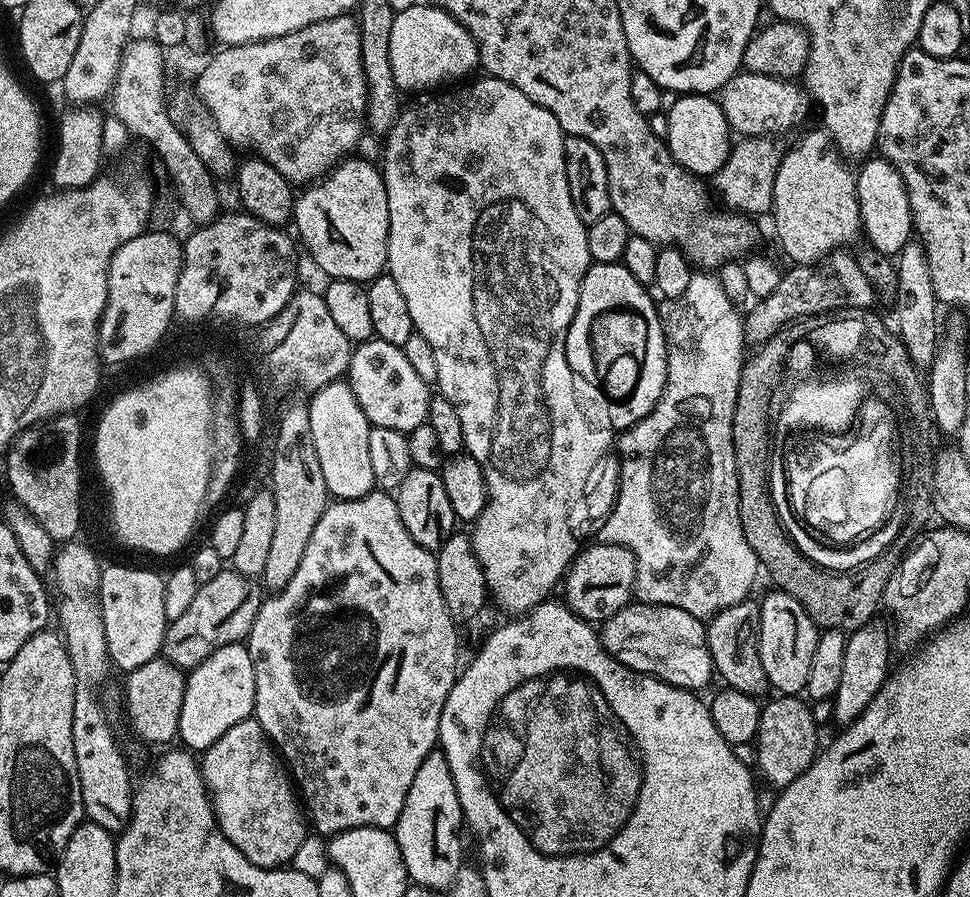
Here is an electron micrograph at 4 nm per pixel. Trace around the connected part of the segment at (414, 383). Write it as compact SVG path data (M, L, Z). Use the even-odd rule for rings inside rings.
M375 338L357 343L353 347L352 357L348 363L346 383L358 406L361 407L362 414L366 416L373 428L389 428L407 434L427 421L430 386L422 382L422 378L418 378L417 372L411 368L410 361L406 359L403 348Z

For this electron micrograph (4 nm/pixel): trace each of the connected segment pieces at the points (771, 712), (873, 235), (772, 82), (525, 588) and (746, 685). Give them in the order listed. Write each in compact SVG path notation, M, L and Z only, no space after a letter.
M777 695L776 700L769 699L760 709L760 725L755 743L760 744L758 756L763 770L776 790L784 788L798 774L802 774L818 755L816 748L816 731L818 725L812 716L807 699L800 696Z
M868 158L859 165L860 172L855 173L856 178L856 197L858 198L858 206L860 207L860 227L862 229L863 239L874 250L878 250L882 254L896 258L899 257L900 252L914 236L914 229L912 226L912 211L910 210L910 202L908 195L904 189L902 178L896 172L888 160L883 158Z
M744 70L726 81L718 93L718 103L729 129L740 138L768 138L771 132L788 128L800 116L801 89L792 82Z
M485 75L483 79L473 79L468 82L473 84L465 83L463 86L453 87L456 88L453 92L432 96L413 108L405 107L383 137L382 175L390 210L386 272L394 278L394 282L398 282L398 290L402 290L402 295L410 306L415 335L426 338L426 342L430 342L430 350L434 350L434 359L438 361L436 384L439 395L447 398L454 406L458 422L462 424L464 448L467 455L473 456L478 462L482 472L486 499L483 510L471 525L473 528L470 531L470 541L472 552L484 571L484 582L488 587L491 603L496 603L504 612L527 614L539 604L545 603L555 588L557 591L558 585L572 567L577 552L581 551L582 545L589 539L588 531L603 524L604 519L612 512L614 500L611 495L596 500L596 487L600 484L600 472L596 467L603 462L608 447L611 444L613 447L614 436L612 440L613 433L603 423L591 424L587 414L580 409L580 400L576 397L578 378L566 362L566 334L578 310L580 283L593 263L588 249L588 229L582 218L578 218L578 210L574 210L570 186L566 182L566 133L558 118L550 114L550 110L530 102L530 98L526 98L526 94L522 94L522 90L518 90L510 82L495 80L490 75Z
M749 598L734 606L724 608L717 616L711 617L706 631L708 649L712 655L711 667L717 673L718 671L724 672L723 683L747 696L767 697L770 685L766 678L766 670L762 670L762 658L760 657L759 603L755 599Z

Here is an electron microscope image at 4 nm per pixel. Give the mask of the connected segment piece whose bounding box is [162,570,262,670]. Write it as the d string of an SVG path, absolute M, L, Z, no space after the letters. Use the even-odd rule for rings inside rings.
M221 570L210 582L201 584L186 614L169 623L164 631L162 656L183 670L191 670L200 665L212 649L241 643L256 621L262 603L260 592L261 585L253 577L235 570Z

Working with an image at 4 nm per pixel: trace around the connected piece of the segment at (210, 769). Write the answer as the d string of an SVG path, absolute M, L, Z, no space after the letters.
M254 718L238 722L230 730L226 730L222 738L213 742L210 748L203 749L202 756L202 777L210 793L212 811L216 815L221 834L249 862L259 868L278 868L292 861L295 851L310 835L310 828L306 823L306 816L302 811L297 789L290 779L290 773L260 723Z

